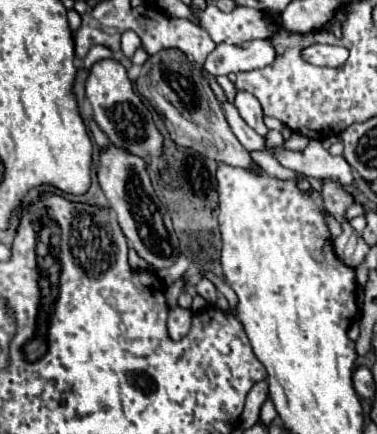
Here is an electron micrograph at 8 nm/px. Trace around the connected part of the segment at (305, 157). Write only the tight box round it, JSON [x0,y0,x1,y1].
[266,130,352,186]

